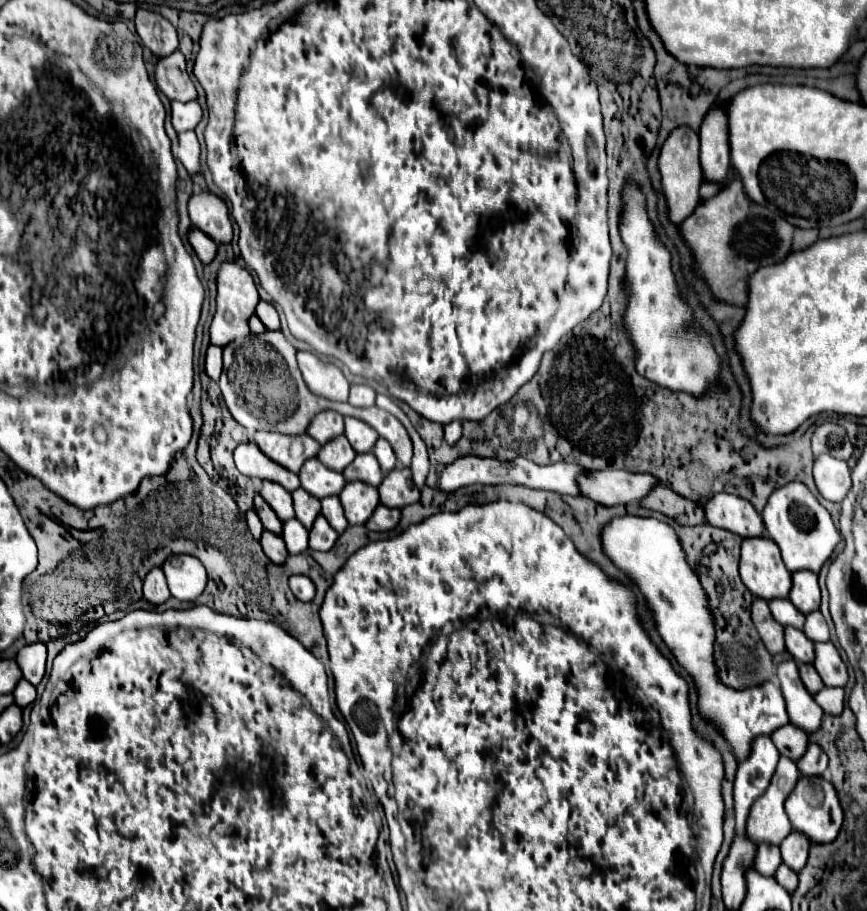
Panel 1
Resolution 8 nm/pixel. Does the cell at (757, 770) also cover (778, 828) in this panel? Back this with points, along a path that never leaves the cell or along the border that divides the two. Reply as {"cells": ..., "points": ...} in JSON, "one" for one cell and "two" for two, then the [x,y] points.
{"cells":"two","points":[[746,834],[749,809],[767,790],[780,756]]}

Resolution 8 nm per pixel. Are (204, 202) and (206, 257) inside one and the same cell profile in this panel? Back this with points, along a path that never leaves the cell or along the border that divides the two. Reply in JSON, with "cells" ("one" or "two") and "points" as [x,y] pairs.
{"cells":"two","points":[[192,228],[200,229],[218,244]]}

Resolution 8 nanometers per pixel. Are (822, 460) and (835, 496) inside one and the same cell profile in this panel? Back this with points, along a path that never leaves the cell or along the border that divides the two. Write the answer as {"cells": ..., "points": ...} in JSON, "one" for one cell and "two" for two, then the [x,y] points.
{"cells":"one","points":[[833,478]]}

